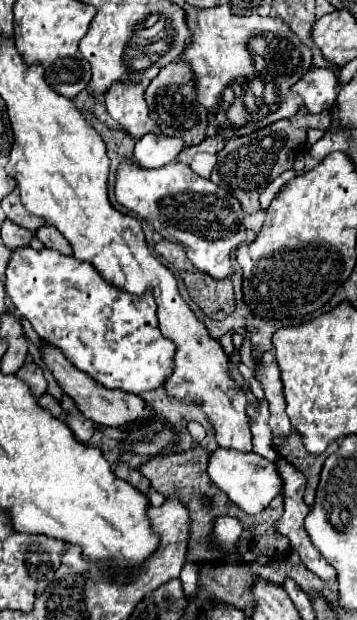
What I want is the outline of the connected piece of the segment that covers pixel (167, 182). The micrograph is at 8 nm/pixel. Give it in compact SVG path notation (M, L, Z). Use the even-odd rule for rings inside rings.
M122 160L120 166L118 166L118 172L116 172L114 196L116 196L116 200L124 208L132 210L134 214L138 214L146 222L150 222L154 226L154 230L160 232L166 240L180 244L186 250L190 262L200 272L206 272L214 280L226 280L226 278L230 278L234 274L230 254L232 254L232 250L236 246L240 246L246 240L244 212L240 208L240 202L232 194L228 194L224 188L220 188L214 182L210 182L210 180L194 174L188 164L172 162L172 164L164 166L164 168L150 170L150 168L138 166L134 160Z

